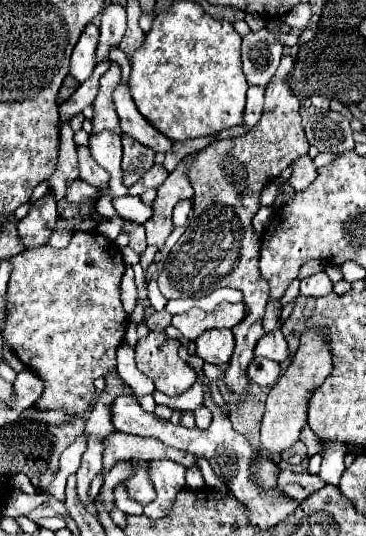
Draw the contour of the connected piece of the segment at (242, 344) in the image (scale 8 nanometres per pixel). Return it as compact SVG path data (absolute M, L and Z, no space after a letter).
M284 56L270 84L266 86L266 102L262 120L244 136L216 140L200 152L190 154L188 178L194 188L192 198L192 220L186 232L180 236L176 246L170 250L164 268L158 276L158 288L166 298L202 298L214 288L236 288L244 296L248 308L246 320L232 328L236 348L224 382L238 396L246 394L248 380L246 368L254 358L254 346L264 334L262 316L268 302L268 284L260 276L260 234L252 228L252 216L260 208L262 188L276 180L280 172L290 166L296 158L308 154L308 140L302 130L300 102L288 86L288 74L294 66L292 56Z

